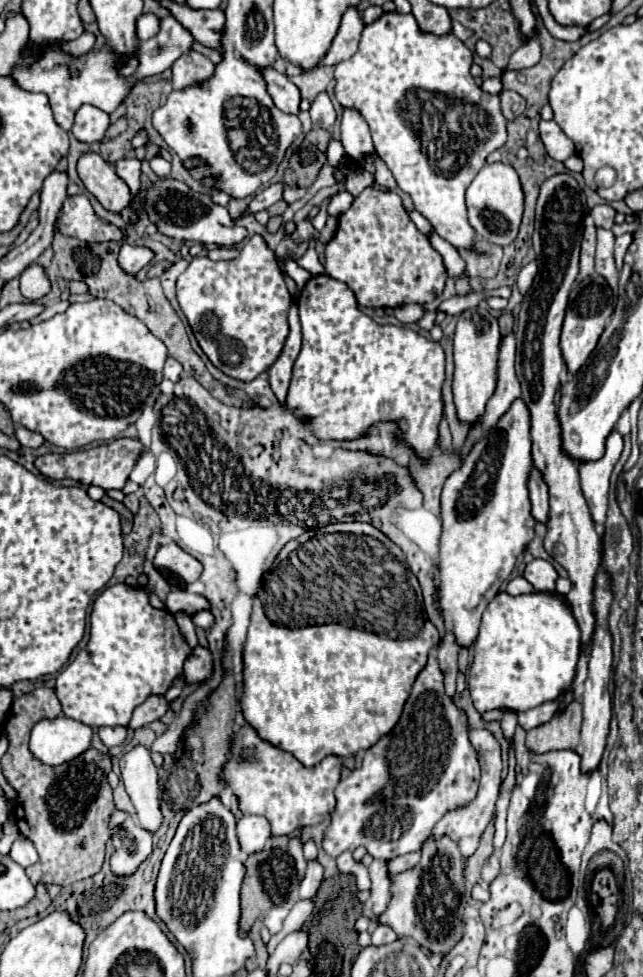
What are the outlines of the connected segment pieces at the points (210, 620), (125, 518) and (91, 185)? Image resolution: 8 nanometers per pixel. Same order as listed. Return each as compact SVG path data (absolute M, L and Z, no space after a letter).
M202 610L202 612L194 614L192 618L194 618L194 624L200 626L200 628L204 628L204 630L208 630L208 628L214 626L214 616L212 616L212 612L208 612L208 610Z
M104 496L104 498L102 498L102 502L104 502L106 506L110 506L110 508L114 508L114 510L120 514L120 520L122 520L122 532L124 532L124 534L130 534L134 514L132 514L132 512L130 512L122 502L116 502L116 500L108 498L108 496Z
M88 152L78 160L78 176L96 200L110 212L120 214L130 204L130 188L100 154Z

